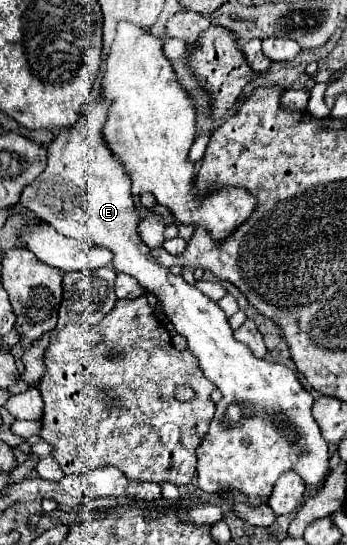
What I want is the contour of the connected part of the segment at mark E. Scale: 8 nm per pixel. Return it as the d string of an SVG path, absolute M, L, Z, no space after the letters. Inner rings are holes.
M103 71L95 77L91 99L81 107L79 121L61 129L53 143L49 143L47 169L35 183L23 189L19 205L67 237L77 237L111 249L115 253L115 271L133 275L149 293L161 299L175 331L187 337L189 349L199 359L203 375L223 393L209 431L195 451L197 479L203 491L237 491L249 499L269 497L279 475L285 471L295 471L307 487L319 487L327 479L331 467L327 441L311 415L311 393L303 389L289 367L257 359L243 343L235 341L229 321L219 305L193 285L187 285L179 275L163 269L139 239L139 217L129 191L131 179L127 177L123 161L119 161L103 139L103 127L113 101L99 93L101 73ZM233 403L243 409L243 419L225 427L223 417L227 407Z

